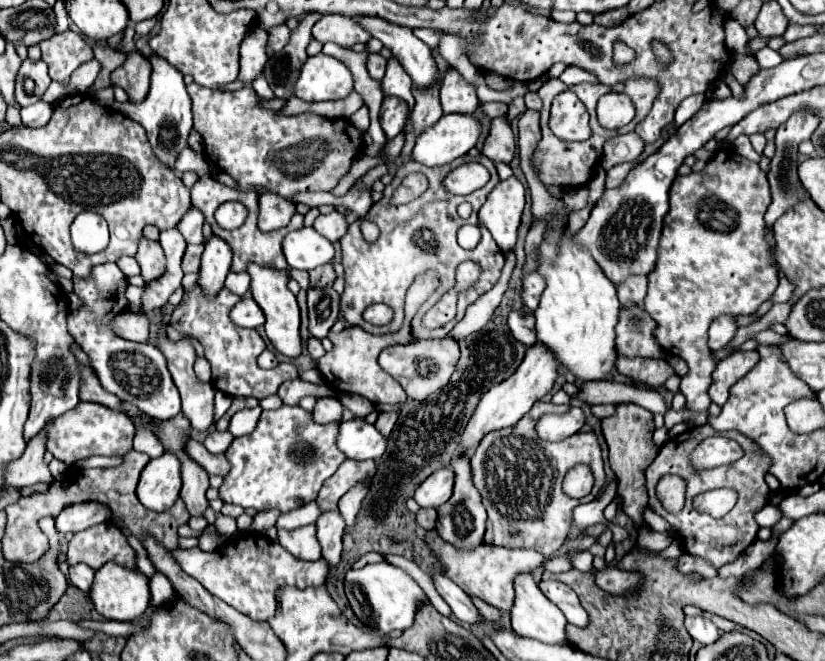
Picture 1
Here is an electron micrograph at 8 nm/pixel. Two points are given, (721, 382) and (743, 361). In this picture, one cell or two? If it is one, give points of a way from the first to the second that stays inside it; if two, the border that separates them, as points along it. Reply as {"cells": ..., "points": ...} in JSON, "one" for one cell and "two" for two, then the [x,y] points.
{"cells":"one","points":[[726,368]]}

